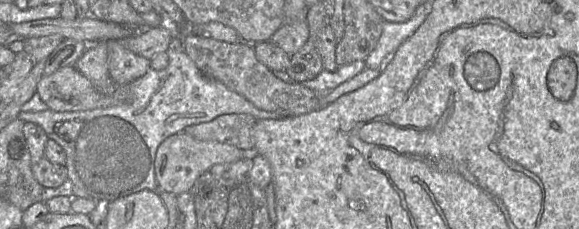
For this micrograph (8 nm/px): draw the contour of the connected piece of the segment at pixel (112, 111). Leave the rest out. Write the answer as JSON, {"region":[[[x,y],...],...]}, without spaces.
{"region":[[[168,49],[168,66],[160,71],[150,68],[145,75],[130,84],[115,88],[115,104],[106,108],[84,111],[19,112],[18,119],[40,126],[49,139],[58,143],[66,155],[68,179],[95,200],[113,201],[142,190],[158,192],[154,161],[158,146],[169,136],[183,132],[190,125],[212,121],[225,114],[249,114],[256,120],[280,119],[279,114],[258,109],[221,82],[205,77],[185,51]]]}

